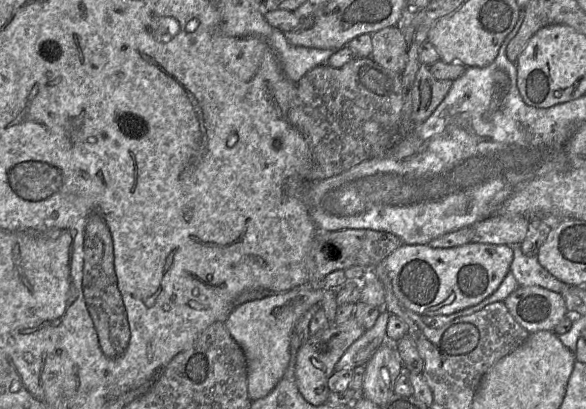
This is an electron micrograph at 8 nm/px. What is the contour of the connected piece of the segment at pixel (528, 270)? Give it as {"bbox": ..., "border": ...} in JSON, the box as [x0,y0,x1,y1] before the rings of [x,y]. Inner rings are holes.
{"bbox":[510,244,566,293],"border":[[[511,244],[513,260],[510,271],[520,286],[540,286],[553,292],[562,293],[566,284],[552,276],[539,263],[537,256],[526,256],[520,249],[520,244]]]}

